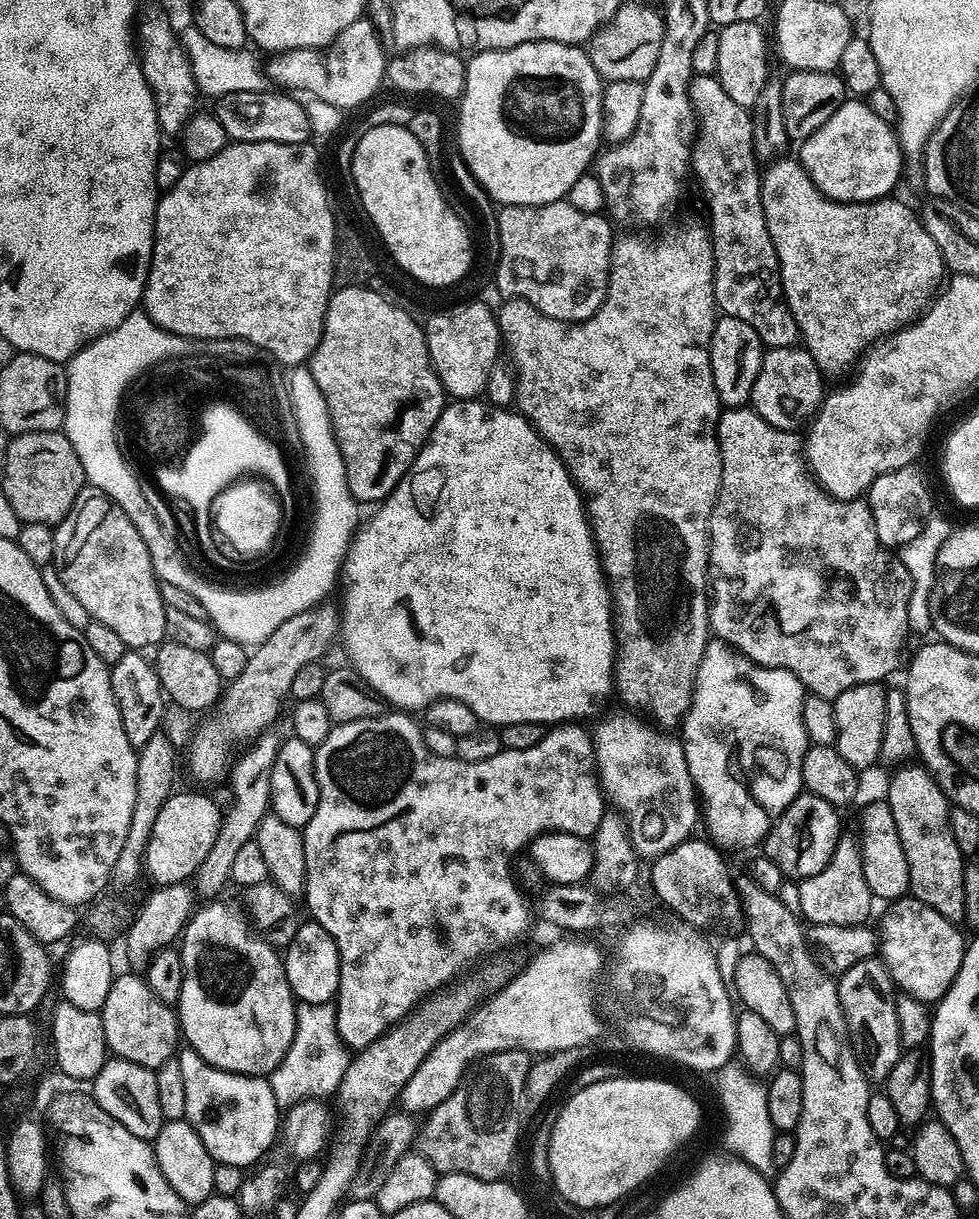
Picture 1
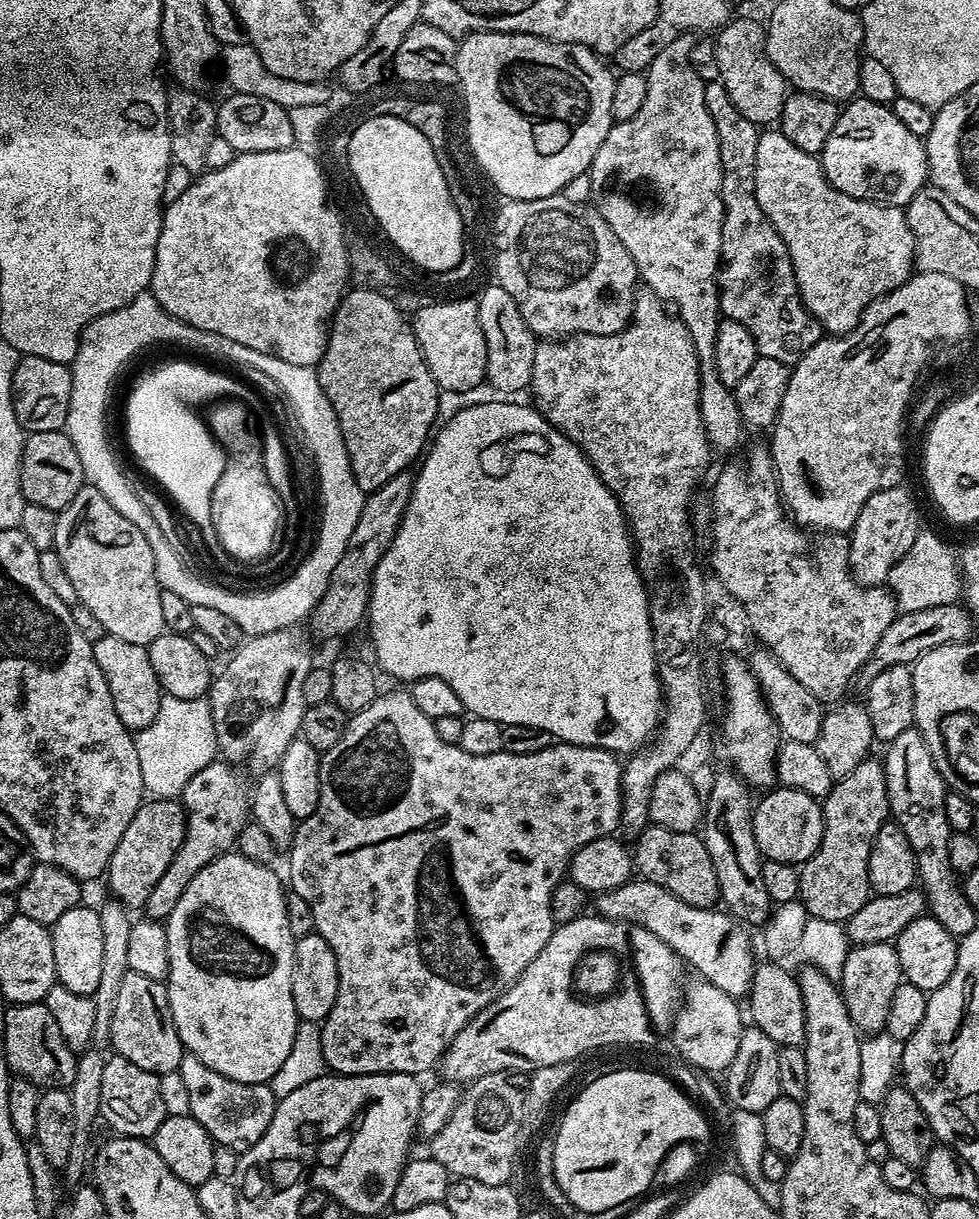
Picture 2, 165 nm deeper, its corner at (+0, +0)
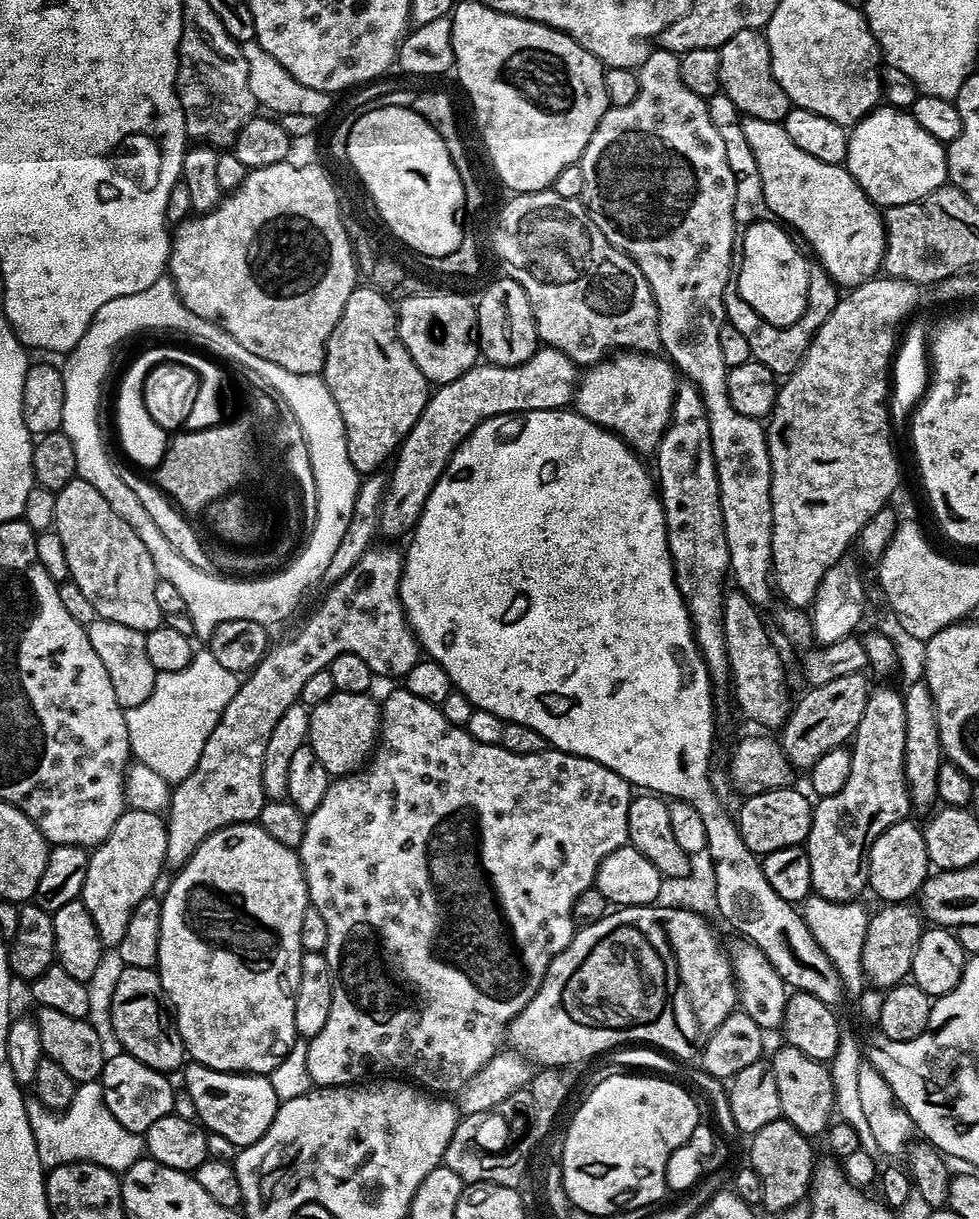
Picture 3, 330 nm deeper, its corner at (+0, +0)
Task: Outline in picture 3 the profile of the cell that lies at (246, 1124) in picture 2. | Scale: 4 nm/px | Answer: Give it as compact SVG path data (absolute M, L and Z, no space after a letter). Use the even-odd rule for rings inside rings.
M188 1062L183 1065L184 1072L183 1091L194 1098L194 1110L196 1120L208 1132L222 1134L222 1138L227 1138L229 1142L234 1142L237 1149L250 1146L270 1130L270 1122L274 1122L274 1114L280 1109L281 1100L275 1096L274 1088L269 1077L264 1074L245 1074L243 1072L219 1072L213 1068L207 1068L195 1062Z

